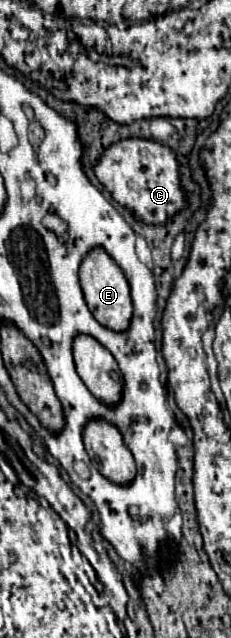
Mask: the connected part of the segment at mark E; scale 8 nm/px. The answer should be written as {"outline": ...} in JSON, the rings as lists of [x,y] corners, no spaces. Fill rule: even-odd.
{"outline":[[[93,250],[85,256],[81,268],[79,268],[79,280],[81,288],[85,294],[85,302],[95,316],[95,320],[115,332],[123,332],[129,328],[131,316],[133,316],[133,306],[131,306],[131,296],[129,296],[129,282],[123,274],[123,270],[113,262],[113,258],[105,250]]]}

